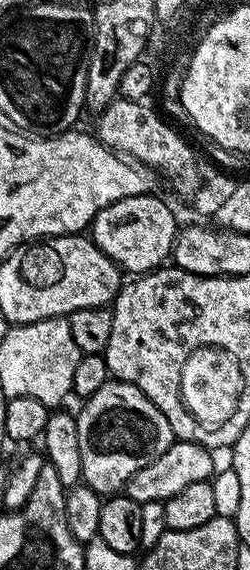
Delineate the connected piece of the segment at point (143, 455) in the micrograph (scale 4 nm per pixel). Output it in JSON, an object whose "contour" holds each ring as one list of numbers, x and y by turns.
{"contour":[[107,382,99,393,84,400,82,407,85,408,77,415,79,449,83,456,81,478,103,497,120,492,132,475,151,465,151,461,158,459,175,441,167,417,163,417,152,401,130,383]]}

